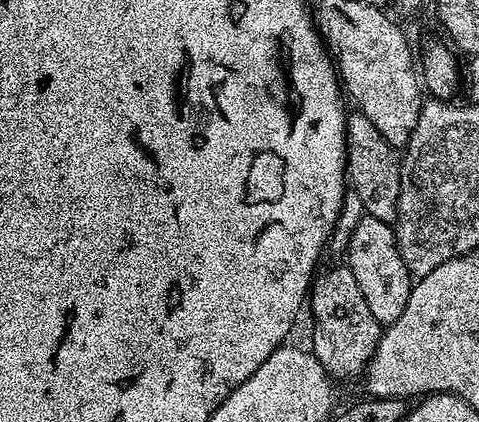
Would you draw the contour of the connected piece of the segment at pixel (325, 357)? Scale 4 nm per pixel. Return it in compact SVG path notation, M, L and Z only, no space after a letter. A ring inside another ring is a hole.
M339 264L324 270L315 277L308 295L308 310L314 313L312 352L331 378L341 380L354 378L357 374L359 377L376 352L383 327L378 325L376 316L372 316L349 266Z

